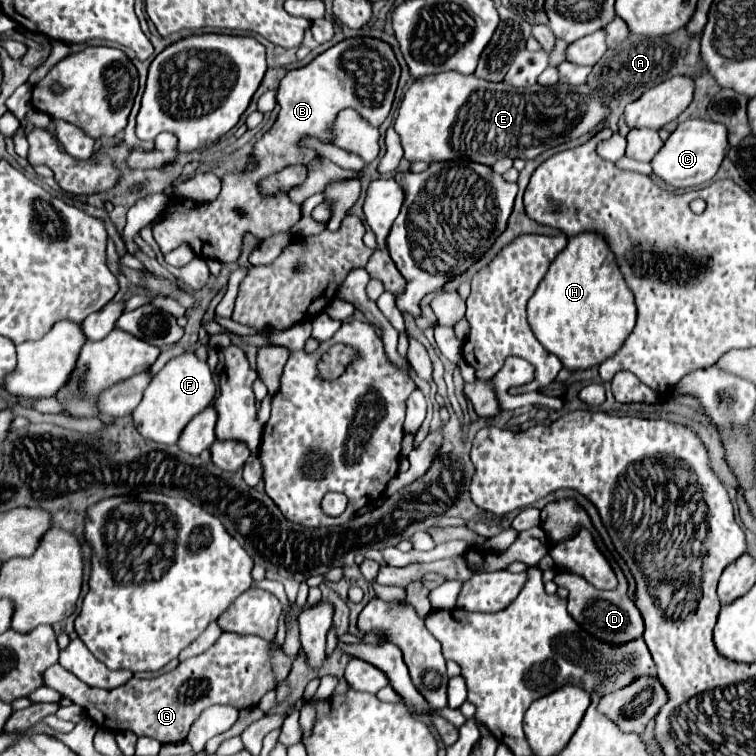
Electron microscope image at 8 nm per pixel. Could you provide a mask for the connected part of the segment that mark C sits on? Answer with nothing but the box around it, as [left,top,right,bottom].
[652,119,728,187]

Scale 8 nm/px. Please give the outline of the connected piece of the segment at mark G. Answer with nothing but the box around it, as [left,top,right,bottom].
[44,633,276,743]

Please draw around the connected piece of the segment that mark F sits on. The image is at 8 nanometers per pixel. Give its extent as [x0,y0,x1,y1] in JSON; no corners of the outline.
[132,351,216,445]

